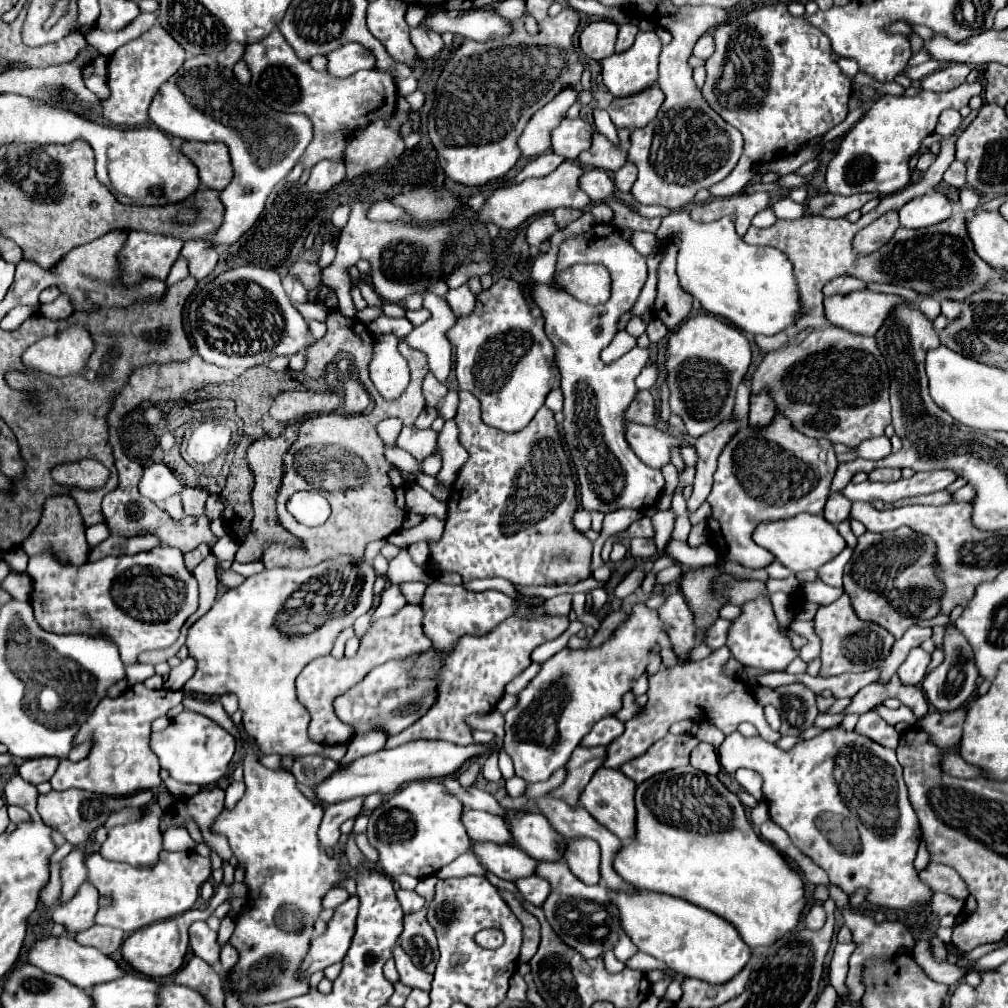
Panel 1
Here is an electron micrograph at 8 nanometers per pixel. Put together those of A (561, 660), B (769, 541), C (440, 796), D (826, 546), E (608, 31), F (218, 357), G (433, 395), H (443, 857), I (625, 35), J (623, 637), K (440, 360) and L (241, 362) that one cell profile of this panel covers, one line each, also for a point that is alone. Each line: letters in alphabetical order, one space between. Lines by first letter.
A J
B D
C H
E
F L
G
I
K

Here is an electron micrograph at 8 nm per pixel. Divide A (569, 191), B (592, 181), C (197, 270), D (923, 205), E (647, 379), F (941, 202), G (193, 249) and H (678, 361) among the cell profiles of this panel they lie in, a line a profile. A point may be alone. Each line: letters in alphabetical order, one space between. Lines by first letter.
A
B
C G
D F
E
H

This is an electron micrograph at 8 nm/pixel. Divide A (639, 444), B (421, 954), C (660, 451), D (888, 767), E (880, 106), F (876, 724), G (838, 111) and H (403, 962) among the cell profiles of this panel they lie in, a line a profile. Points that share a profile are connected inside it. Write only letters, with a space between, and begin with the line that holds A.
A C
B
D
E
F
G
H

